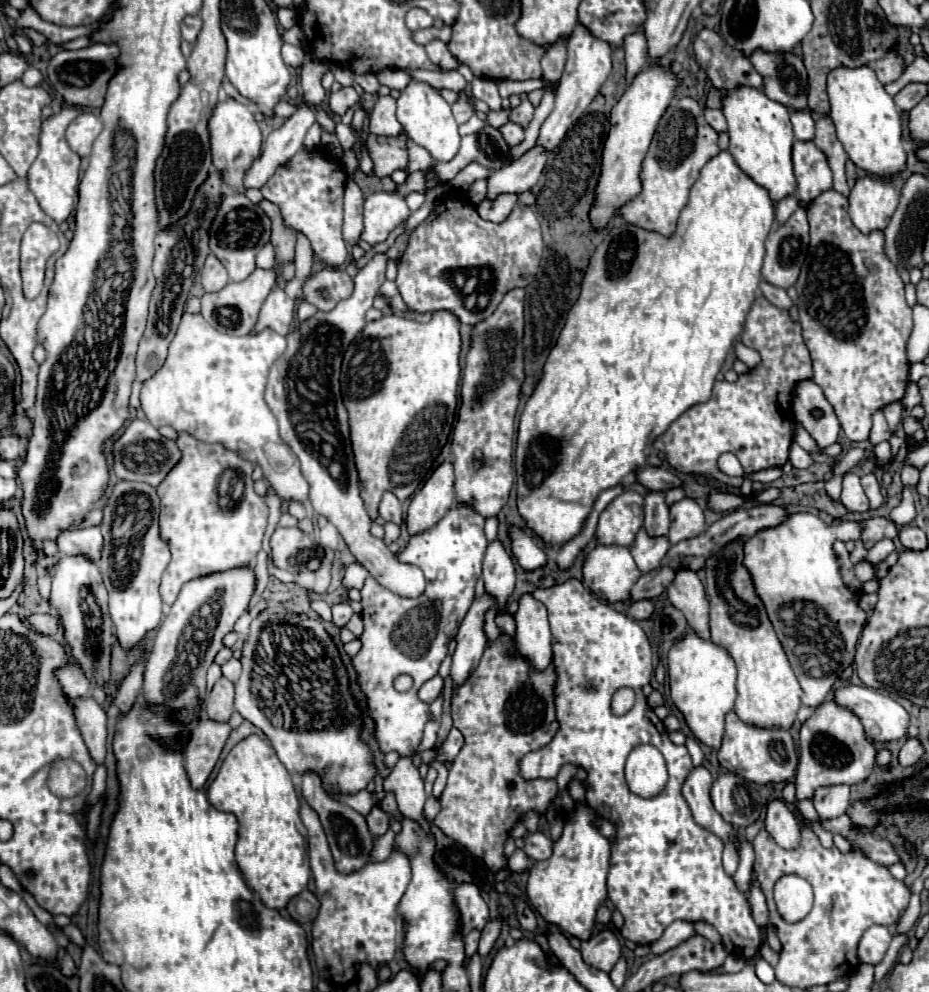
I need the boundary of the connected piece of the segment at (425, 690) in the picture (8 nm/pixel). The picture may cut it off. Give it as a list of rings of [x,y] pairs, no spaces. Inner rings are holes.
[[[436,675],[436,677],[428,679],[428,681],[421,686],[418,697],[420,697],[426,705],[432,705],[432,703],[438,699],[440,691],[442,691],[442,677]]]

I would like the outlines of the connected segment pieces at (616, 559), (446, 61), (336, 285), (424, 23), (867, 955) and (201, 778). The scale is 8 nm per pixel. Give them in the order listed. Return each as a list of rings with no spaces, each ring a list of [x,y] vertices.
[[[596,545],[584,561],[584,583],[608,603],[626,601],[630,587],[642,575],[628,547]]]
[[[434,39],[426,45],[426,53],[430,55],[430,59],[434,63],[438,63],[442,67],[442,71],[450,71],[450,69],[458,69],[458,61],[454,59],[454,55],[450,55],[446,43],[442,39]]]
[[[322,267],[314,271],[304,287],[304,299],[320,311],[332,311],[342,299],[350,297],[354,291],[354,281],[344,267]]]
[[[414,7],[414,9],[410,9],[410,11],[406,13],[406,25],[408,25],[408,29],[416,31],[416,29],[432,27],[432,25],[434,25],[434,19],[428,15],[428,11]]]
[[[872,925],[858,943],[858,961],[878,965],[892,941],[890,929],[884,925]]]
[[[202,719],[190,729],[190,739],[186,743],[184,755],[186,771],[194,787],[202,789],[208,781],[230,731],[232,727],[228,723],[214,723],[210,719]]]

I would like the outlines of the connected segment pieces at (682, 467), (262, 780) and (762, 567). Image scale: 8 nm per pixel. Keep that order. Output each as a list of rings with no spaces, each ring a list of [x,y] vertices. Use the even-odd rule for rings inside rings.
[[[756,297],[752,309],[746,315],[744,331],[742,331],[742,343],[754,351],[760,353],[762,361],[748,373],[742,373],[738,381],[716,381],[712,389],[712,397],[706,403],[692,405],[688,411],[684,411],[676,423],[668,427],[666,433],[662,433],[654,441],[656,451],[664,451],[668,463],[678,471],[686,475],[708,475],[716,481],[728,485],[728,487],[740,487],[742,477],[728,477],[718,469],[718,457],[722,453],[734,453],[738,461],[742,463],[746,473],[756,473],[770,467],[782,467],[788,461],[788,451],[792,445],[796,421],[792,415],[792,399],[796,393],[796,385],[802,381],[812,379],[812,359],[810,353],[802,341],[802,329],[800,323],[790,319],[790,313],[786,309],[774,307],[766,297]]]
[[[250,735],[232,747],[228,757],[222,761],[220,771],[208,787],[208,799],[218,811],[228,811],[238,817],[240,835],[236,843],[236,861],[246,883],[260,895],[262,903],[270,909],[284,909],[292,897],[306,889],[310,879],[308,845],[304,837],[304,825],[300,821],[300,799],[286,767],[280,763],[276,751],[258,735]]]
[[[792,513],[790,519],[786,519],[786,523],[774,529],[758,531],[758,535],[754,535],[750,543],[746,543],[746,567],[750,569],[756,591],[766,605],[768,617],[778,633],[778,639],[786,651],[794,675],[798,677],[798,683],[804,691],[802,703],[808,707],[818,707],[820,703],[824,703],[840,673],[852,665],[860,631],[866,625],[866,611],[860,607],[860,597],[866,595],[866,583],[862,583],[858,591],[850,591],[844,585],[844,595],[834,585],[826,585],[828,583],[826,579],[842,579],[840,563],[834,553],[834,543],[858,539],[858,537],[860,537],[860,527],[856,521],[826,523],[812,513]]]

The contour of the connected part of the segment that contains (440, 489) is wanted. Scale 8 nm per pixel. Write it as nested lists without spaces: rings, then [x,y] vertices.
[[[442,463],[424,487],[412,495],[406,515],[406,527],[410,537],[432,529],[446,511],[454,505],[454,467]]]

